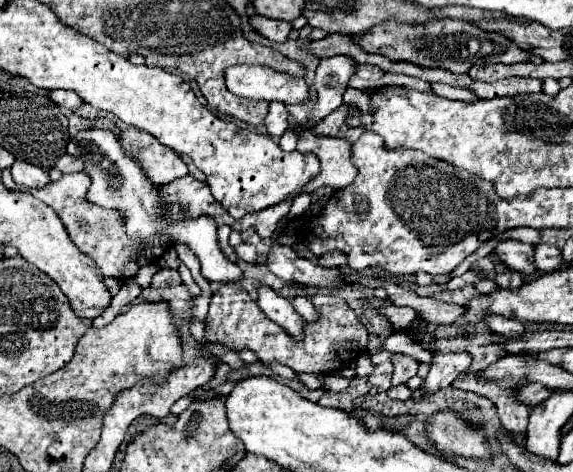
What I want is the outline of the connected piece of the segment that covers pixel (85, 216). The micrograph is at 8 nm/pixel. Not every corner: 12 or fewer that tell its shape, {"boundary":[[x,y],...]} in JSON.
{"boundary":[[65,174],[31,194],[63,218],[103,276],[135,276],[145,244],[119,212],[85,198],[89,176]]}

